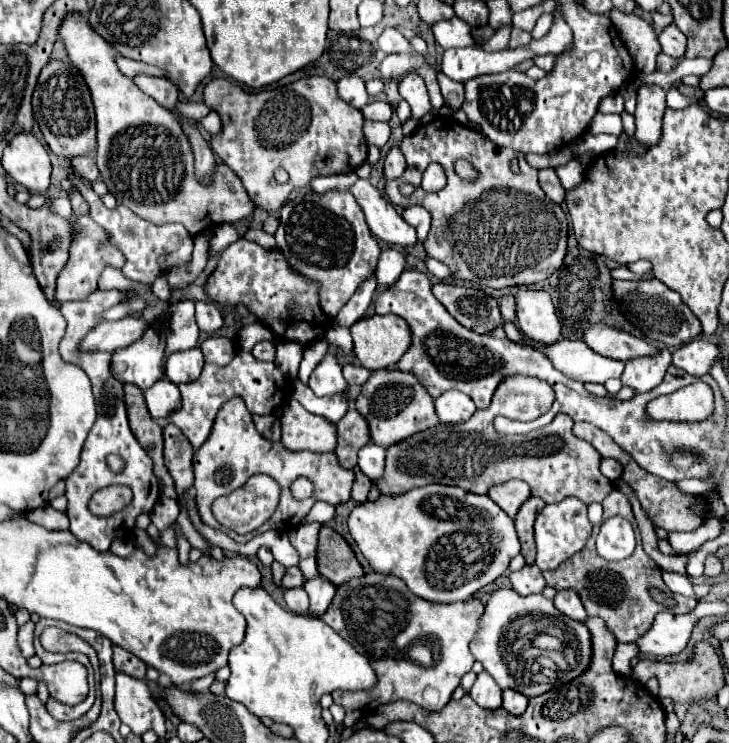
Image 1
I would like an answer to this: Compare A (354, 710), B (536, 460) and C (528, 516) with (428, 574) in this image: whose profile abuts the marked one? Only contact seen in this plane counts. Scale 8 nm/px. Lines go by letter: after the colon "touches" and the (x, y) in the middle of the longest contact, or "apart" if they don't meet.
A: touches (418, 595)
B: touches (434, 483)
C: touches (517, 535)

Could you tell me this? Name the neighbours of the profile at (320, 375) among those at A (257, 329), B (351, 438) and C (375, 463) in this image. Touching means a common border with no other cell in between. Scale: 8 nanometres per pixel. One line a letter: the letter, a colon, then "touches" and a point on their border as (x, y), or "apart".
A: apart
B: apart
C: apart

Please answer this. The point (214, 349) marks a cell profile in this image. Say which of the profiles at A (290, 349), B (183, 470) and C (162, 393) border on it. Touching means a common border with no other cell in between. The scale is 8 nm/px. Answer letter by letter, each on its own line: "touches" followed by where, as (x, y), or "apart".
A: apart
B: apart
C: apart

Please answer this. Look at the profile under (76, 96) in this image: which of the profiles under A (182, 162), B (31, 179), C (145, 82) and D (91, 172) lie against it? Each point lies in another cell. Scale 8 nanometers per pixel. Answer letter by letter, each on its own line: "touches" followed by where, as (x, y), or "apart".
A: touches (91, 99)
B: touches (46, 146)
C: apart
D: touches (81, 155)

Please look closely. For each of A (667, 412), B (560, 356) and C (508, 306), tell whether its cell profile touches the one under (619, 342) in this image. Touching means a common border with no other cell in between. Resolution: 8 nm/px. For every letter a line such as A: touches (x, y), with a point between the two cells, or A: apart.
A: apart
B: touches (600, 353)
C: apart

